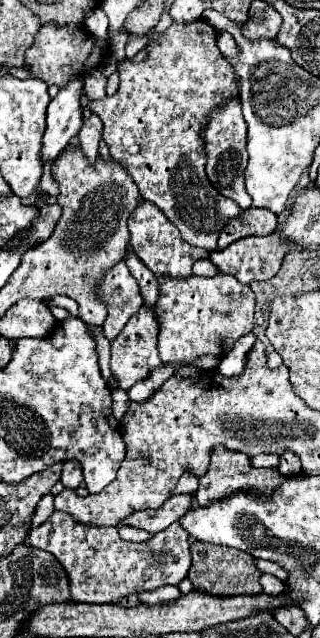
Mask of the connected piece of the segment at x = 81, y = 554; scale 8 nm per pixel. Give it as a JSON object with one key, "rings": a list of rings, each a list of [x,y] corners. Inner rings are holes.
{"rings":[[[54,511],[46,523],[28,535],[32,547],[46,549],[64,565],[70,579],[72,601],[82,603],[120,603],[120,599],[132,593],[178,585],[190,569],[188,539],[190,533],[176,521],[144,543],[128,543],[118,535],[116,527],[82,525],[64,511]]]}

